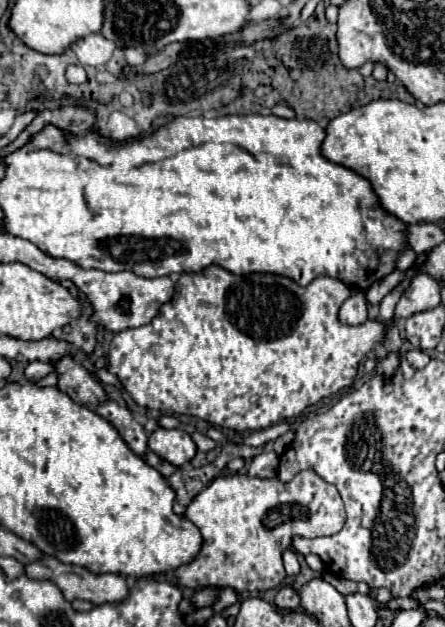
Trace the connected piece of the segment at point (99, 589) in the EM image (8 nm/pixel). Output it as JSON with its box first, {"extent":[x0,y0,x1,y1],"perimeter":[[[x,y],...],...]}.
{"extent":[25,557,129,605],"perimeter":[[[43,557],[35,563],[29,563],[25,567],[27,577],[31,579],[47,579],[57,583],[57,587],[61,589],[61,593],[65,595],[67,601],[73,599],[83,599],[83,601],[91,601],[93,605],[103,605],[103,603],[119,603],[125,601],[129,597],[129,587],[125,583],[123,575],[115,575],[115,573],[103,573],[103,575],[95,575],[85,567],[77,567],[77,565],[67,565],[57,561],[55,557]]]}

